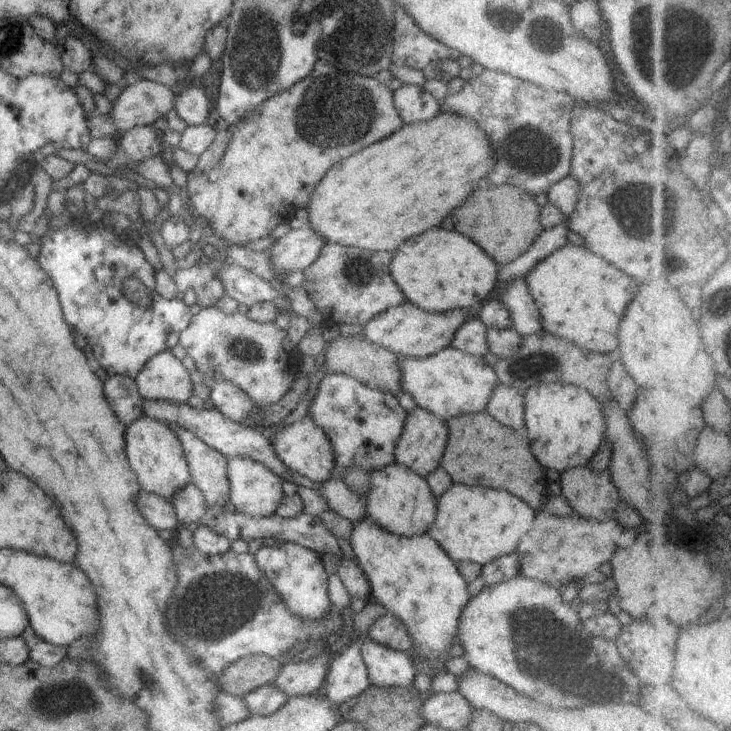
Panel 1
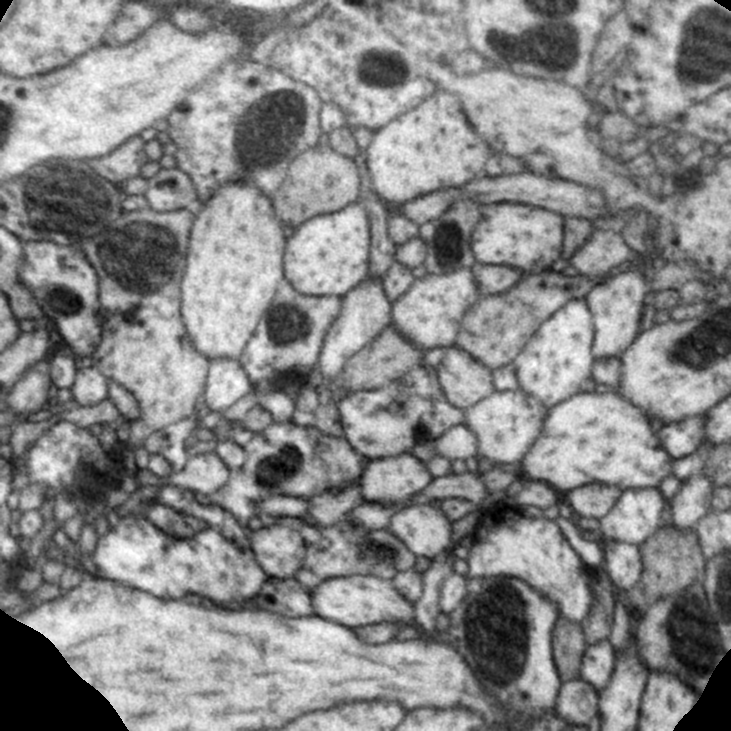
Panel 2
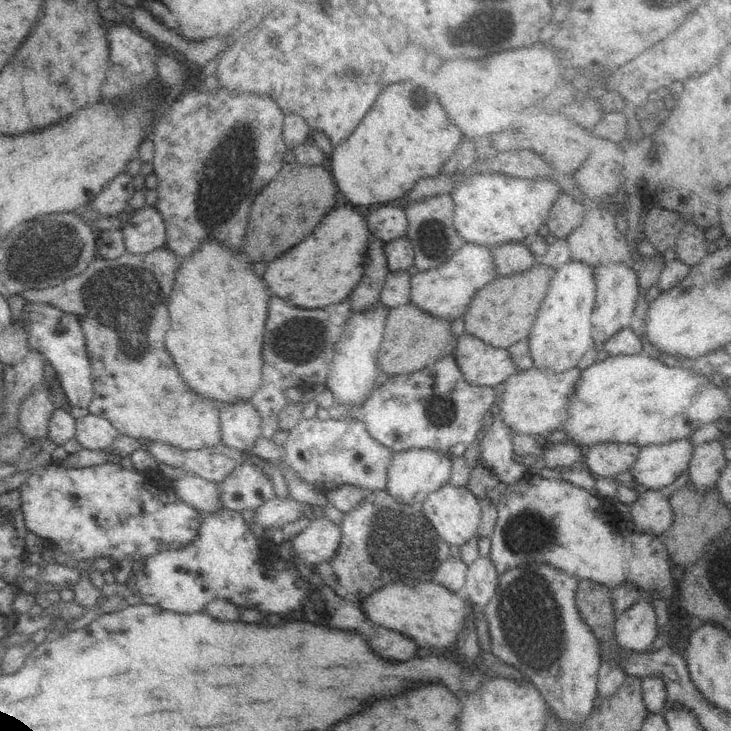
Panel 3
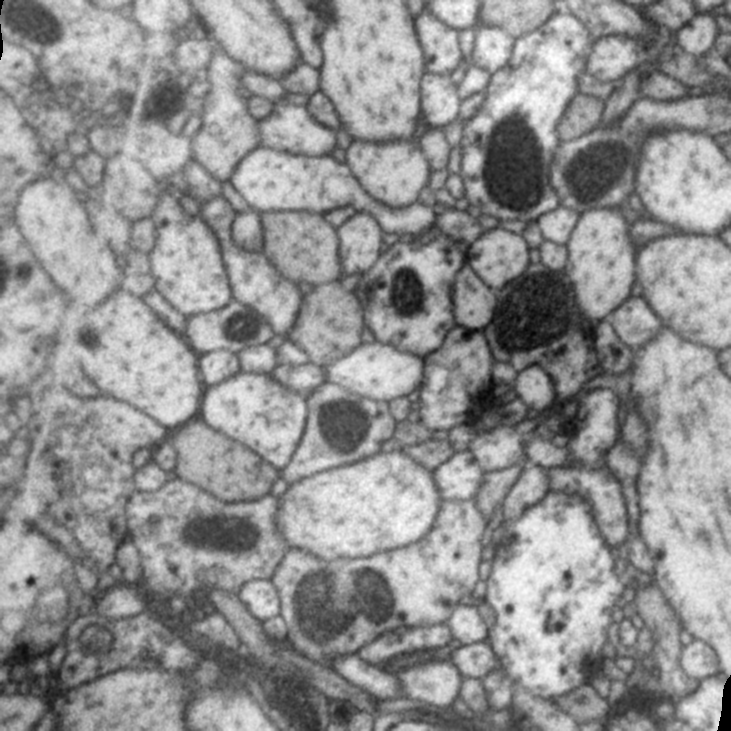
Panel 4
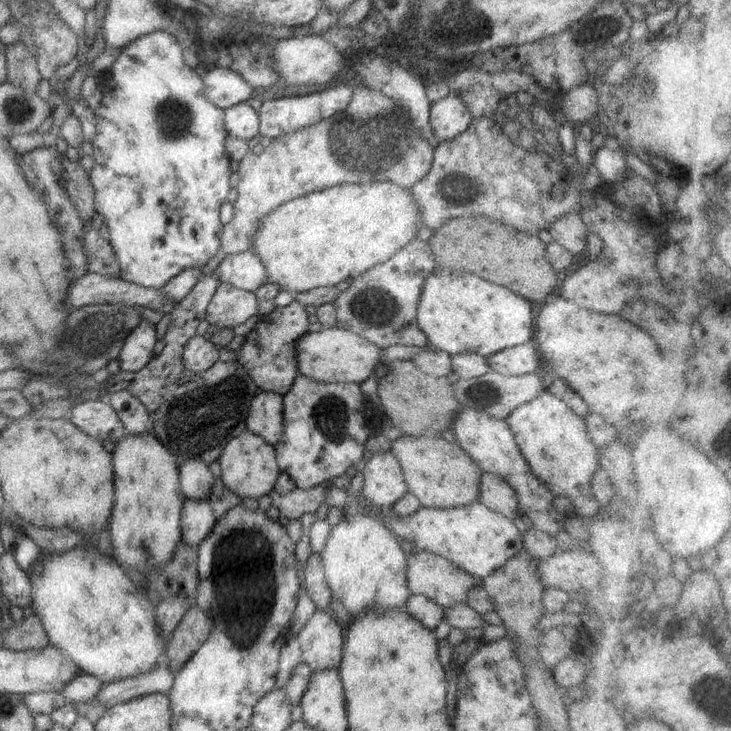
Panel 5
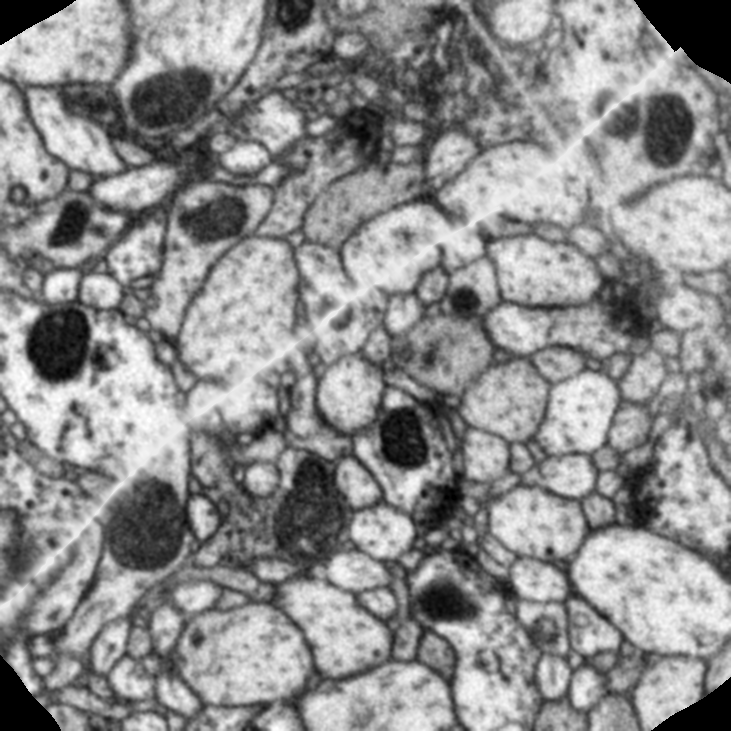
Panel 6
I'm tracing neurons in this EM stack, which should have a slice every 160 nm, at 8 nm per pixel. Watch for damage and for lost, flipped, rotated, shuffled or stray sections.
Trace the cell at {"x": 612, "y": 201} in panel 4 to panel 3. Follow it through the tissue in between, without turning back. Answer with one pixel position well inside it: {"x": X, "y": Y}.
{"x": 534, "y": 621}

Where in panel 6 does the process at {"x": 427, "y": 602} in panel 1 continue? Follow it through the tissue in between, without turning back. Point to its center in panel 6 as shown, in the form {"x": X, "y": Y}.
{"x": 662, "y": 597}

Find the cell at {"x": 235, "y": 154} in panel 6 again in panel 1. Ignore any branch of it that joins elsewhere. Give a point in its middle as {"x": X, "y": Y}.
{"x": 415, "y": 104}

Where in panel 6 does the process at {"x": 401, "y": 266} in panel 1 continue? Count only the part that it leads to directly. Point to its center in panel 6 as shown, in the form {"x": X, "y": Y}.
{"x": 389, "y": 256}

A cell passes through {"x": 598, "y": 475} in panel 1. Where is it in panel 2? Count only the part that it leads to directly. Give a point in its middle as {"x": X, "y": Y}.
{"x": 598, "y": 256}

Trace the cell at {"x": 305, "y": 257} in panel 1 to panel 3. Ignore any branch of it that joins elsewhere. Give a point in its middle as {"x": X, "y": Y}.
{"x": 241, "y": 420}

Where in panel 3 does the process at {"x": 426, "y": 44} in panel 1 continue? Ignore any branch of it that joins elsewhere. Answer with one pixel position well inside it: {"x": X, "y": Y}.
{"x": 112, "y": 201}

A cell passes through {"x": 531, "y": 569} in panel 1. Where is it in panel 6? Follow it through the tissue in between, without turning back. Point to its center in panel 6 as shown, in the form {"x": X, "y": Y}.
{"x": 574, "y": 477}

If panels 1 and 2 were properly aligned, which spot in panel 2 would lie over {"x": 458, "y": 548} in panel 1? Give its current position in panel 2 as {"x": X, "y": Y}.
{"x": 564, "y": 385}

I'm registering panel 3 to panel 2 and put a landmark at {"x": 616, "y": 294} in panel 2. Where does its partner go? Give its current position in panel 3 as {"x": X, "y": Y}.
{"x": 610, "y": 261}

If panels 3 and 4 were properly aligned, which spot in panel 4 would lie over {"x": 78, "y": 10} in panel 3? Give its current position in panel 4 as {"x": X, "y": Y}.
{"x": 50, "y": 714}

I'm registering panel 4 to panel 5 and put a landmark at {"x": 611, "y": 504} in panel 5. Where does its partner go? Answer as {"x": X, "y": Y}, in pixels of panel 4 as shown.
{"x": 136, "y": 213}

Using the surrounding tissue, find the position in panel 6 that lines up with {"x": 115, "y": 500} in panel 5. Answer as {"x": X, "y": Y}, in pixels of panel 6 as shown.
{"x": 292, "y": 635}

